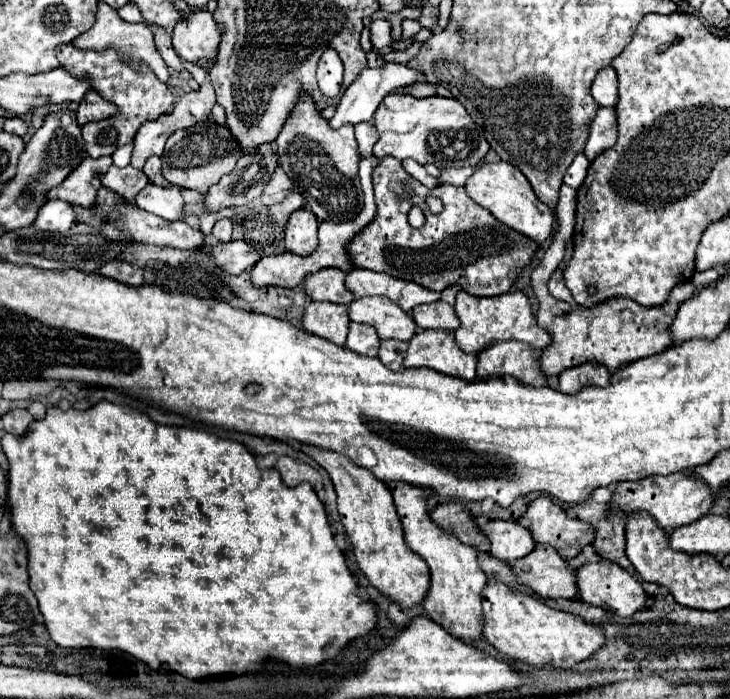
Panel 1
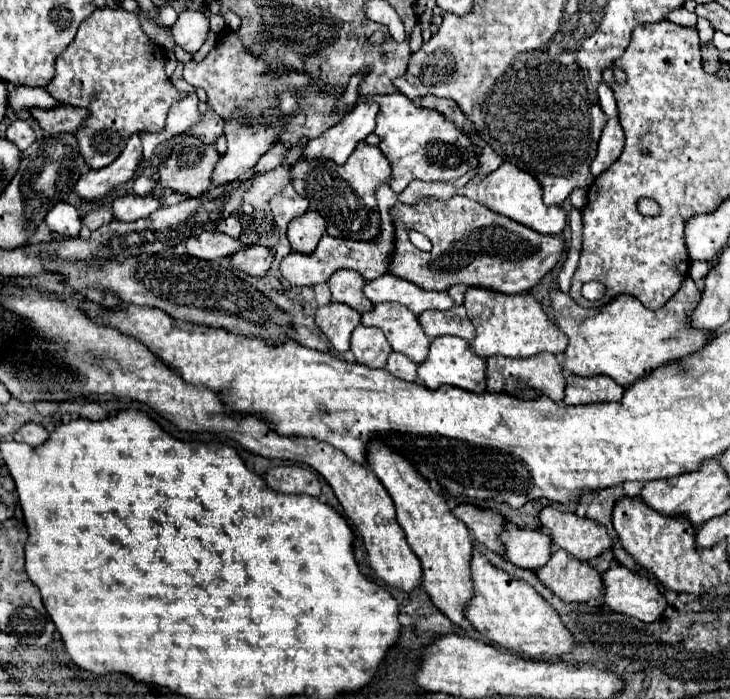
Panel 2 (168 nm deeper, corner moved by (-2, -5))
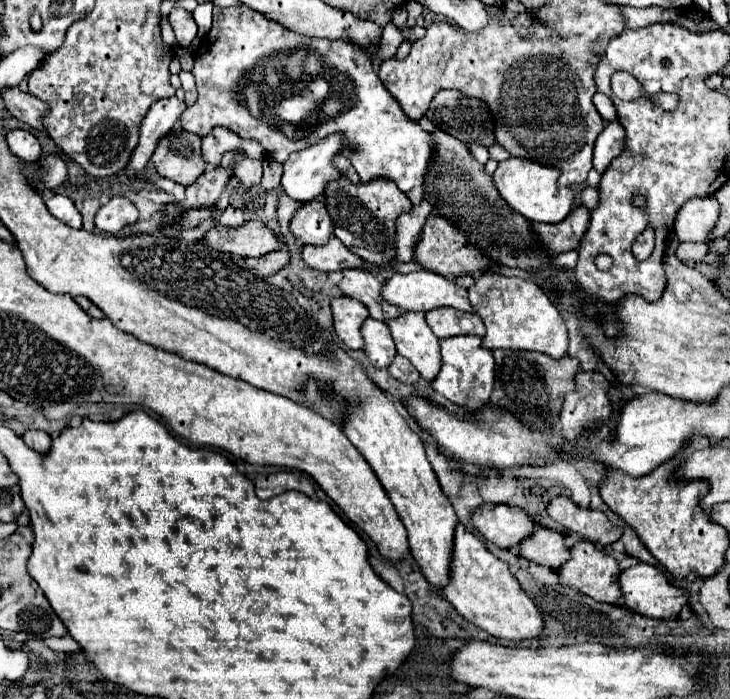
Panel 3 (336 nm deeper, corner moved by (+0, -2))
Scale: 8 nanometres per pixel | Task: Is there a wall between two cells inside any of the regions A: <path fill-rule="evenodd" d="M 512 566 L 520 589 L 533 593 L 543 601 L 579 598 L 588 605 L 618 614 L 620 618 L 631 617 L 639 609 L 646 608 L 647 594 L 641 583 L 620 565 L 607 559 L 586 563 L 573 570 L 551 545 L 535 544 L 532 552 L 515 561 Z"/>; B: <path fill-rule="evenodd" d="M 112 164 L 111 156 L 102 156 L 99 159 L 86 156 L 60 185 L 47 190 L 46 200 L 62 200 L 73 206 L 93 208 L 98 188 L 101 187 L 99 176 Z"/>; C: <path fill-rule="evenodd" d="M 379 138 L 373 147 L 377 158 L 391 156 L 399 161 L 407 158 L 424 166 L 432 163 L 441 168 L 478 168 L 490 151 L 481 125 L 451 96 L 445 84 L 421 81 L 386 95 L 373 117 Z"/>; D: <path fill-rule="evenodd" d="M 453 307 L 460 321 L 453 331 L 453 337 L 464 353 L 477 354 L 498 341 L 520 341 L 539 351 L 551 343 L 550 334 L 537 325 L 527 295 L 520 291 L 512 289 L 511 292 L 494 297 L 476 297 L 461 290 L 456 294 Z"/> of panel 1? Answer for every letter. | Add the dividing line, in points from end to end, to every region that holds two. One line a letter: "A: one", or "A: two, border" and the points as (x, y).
A: two, border (575, 570), (576, 584), (577, 597)
B: one
C: two, border (402, 91), (415, 97), (431, 95), (451, 96)
D: one

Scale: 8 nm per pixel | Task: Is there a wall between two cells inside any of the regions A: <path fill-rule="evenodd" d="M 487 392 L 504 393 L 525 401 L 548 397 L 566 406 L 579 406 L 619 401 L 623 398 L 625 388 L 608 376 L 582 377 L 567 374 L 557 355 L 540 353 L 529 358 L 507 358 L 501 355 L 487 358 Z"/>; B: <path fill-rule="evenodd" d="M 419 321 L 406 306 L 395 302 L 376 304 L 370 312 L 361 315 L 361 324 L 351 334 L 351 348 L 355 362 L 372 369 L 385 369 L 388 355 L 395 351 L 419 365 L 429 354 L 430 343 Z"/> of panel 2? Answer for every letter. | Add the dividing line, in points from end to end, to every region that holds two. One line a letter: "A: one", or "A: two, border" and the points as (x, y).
A: two, border (566, 373), (564, 377), (563, 402)
B: two, border (361, 323), (378, 327), (383, 332), (392, 351)

